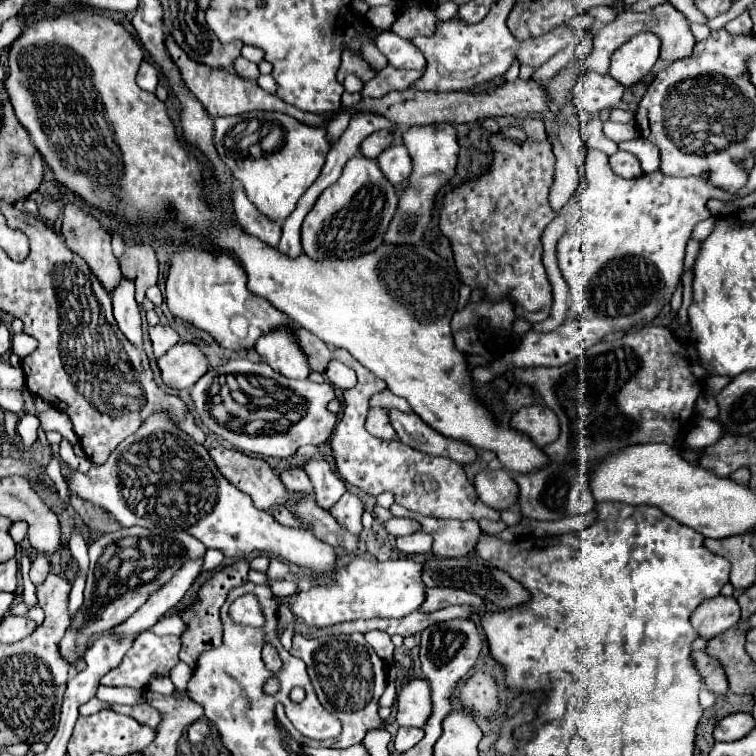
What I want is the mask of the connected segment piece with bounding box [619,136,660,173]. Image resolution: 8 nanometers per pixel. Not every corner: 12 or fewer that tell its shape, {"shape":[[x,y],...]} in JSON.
{"shape":[[643,139],[619,143],[645,173],[659,169],[659,149]]}

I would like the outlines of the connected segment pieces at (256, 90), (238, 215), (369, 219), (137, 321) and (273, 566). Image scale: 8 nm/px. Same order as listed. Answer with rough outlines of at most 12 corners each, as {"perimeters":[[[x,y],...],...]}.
{"perimeters":[[[167,49],[185,85],[215,117],[279,111],[321,127],[337,113],[305,113],[255,81]],[[241,187],[233,193],[237,225],[277,247],[281,223],[269,221],[245,197]],[[355,155],[301,227],[311,259],[371,253],[395,187]],[[121,277],[111,291],[113,313],[125,337],[141,343],[141,313],[135,287]],[[271,557],[267,577],[285,579],[289,573],[287,563]]]}

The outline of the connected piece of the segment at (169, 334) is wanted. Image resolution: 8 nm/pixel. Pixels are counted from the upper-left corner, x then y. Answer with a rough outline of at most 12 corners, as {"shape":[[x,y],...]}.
{"shape":[[149,327],[155,357],[179,341],[173,327]]}

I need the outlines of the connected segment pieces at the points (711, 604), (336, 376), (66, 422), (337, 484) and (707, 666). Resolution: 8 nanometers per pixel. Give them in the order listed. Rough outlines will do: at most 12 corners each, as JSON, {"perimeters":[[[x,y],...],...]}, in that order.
{"perimeters":[[[735,597],[703,601],[691,617],[695,631],[713,639],[739,621]],[[337,361],[329,363],[325,375],[335,387],[351,389],[355,371]],[[51,407],[37,413],[43,431],[61,433],[77,441],[65,411]],[[309,459],[303,469],[317,503],[331,509],[346,490],[325,459]],[[693,651],[705,689],[727,693],[727,677],[717,659]]]}

